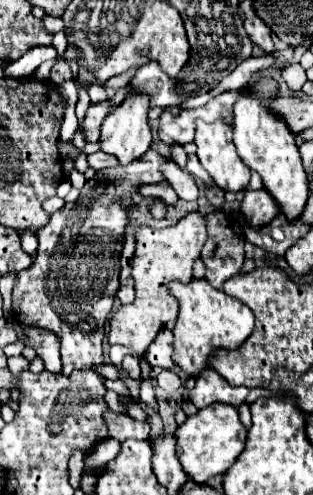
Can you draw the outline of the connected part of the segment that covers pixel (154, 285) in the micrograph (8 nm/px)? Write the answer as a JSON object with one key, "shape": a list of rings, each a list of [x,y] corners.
{"shape":[[[188,213],[174,227],[166,227],[158,231],[142,227],[134,235],[136,235],[136,253],[132,263],[132,277],[134,277],[136,299],[134,303],[120,307],[110,319],[108,343],[126,345],[136,353],[124,357],[120,371],[126,373],[130,379],[140,381],[140,361],[144,359],[150,343],[164,327],[164,323],[176,319],[178,315],[178,302],[168,293],[168,283],[174,279],[188,283],[192,279],[194,261],[200,257],[206,242],[206,223],[200,213]]]}

